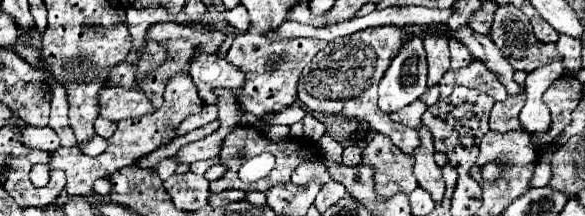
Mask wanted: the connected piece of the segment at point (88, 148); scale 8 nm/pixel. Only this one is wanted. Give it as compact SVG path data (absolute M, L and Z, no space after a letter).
M96 135L94 138L92 138L92 140L84 143L80 149L84 154L94 157L103 153L106 150L107 146L107 140Z

